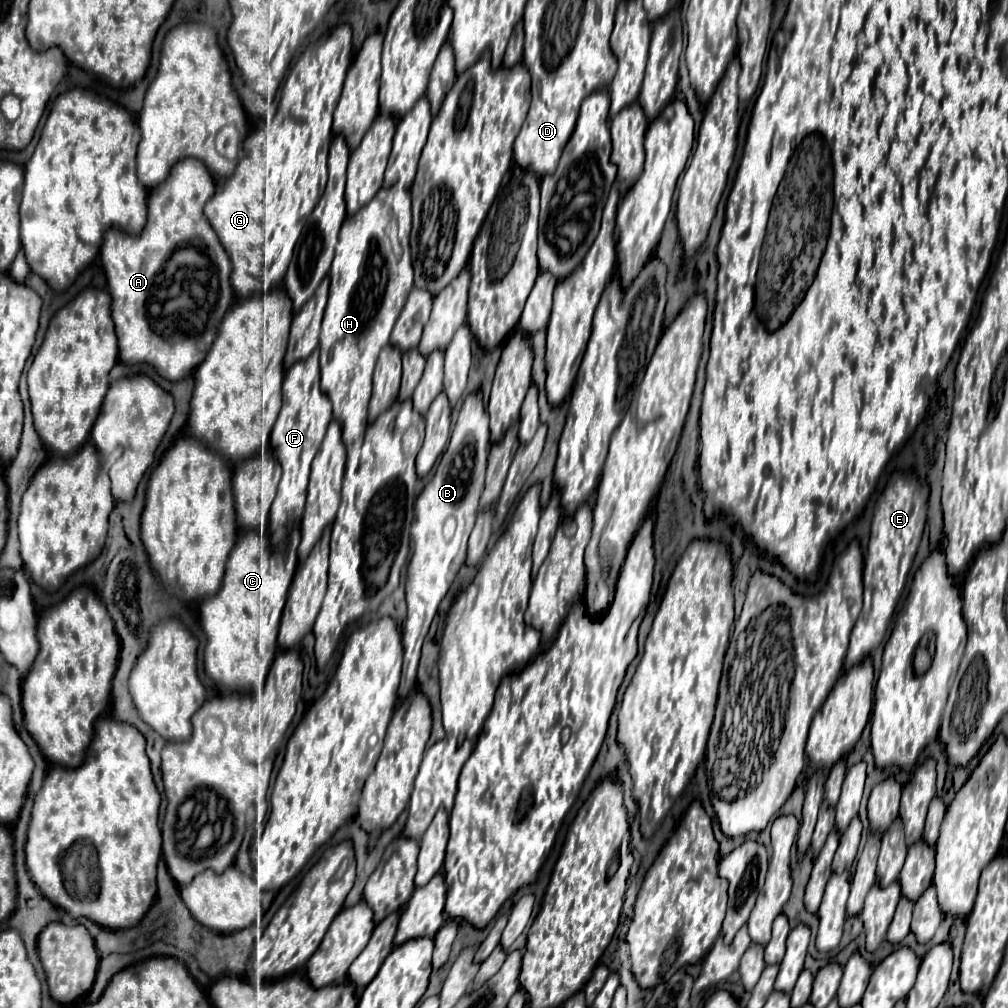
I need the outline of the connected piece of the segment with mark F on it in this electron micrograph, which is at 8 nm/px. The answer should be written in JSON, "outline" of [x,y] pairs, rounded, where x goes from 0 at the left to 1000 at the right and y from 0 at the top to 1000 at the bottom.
{"outline":[[[315,346],[308,350],[306,356],[296,358],[284,368],[282,382],[280,382],[280,406],[272,420],[268,439],[274,447],[276,459],[280,463],[280,475],[276,481],[274,497],[268,505],[268,539],[274,543],[278,537],[284,535],[290,519],[300,513],[302,499],[304,499],[304,483],[308,471],[308,459],[321,436],[323,424],[329,416],[329,402],[325,394],[321,394],[317,386],[317,364],[315,364]]]}

